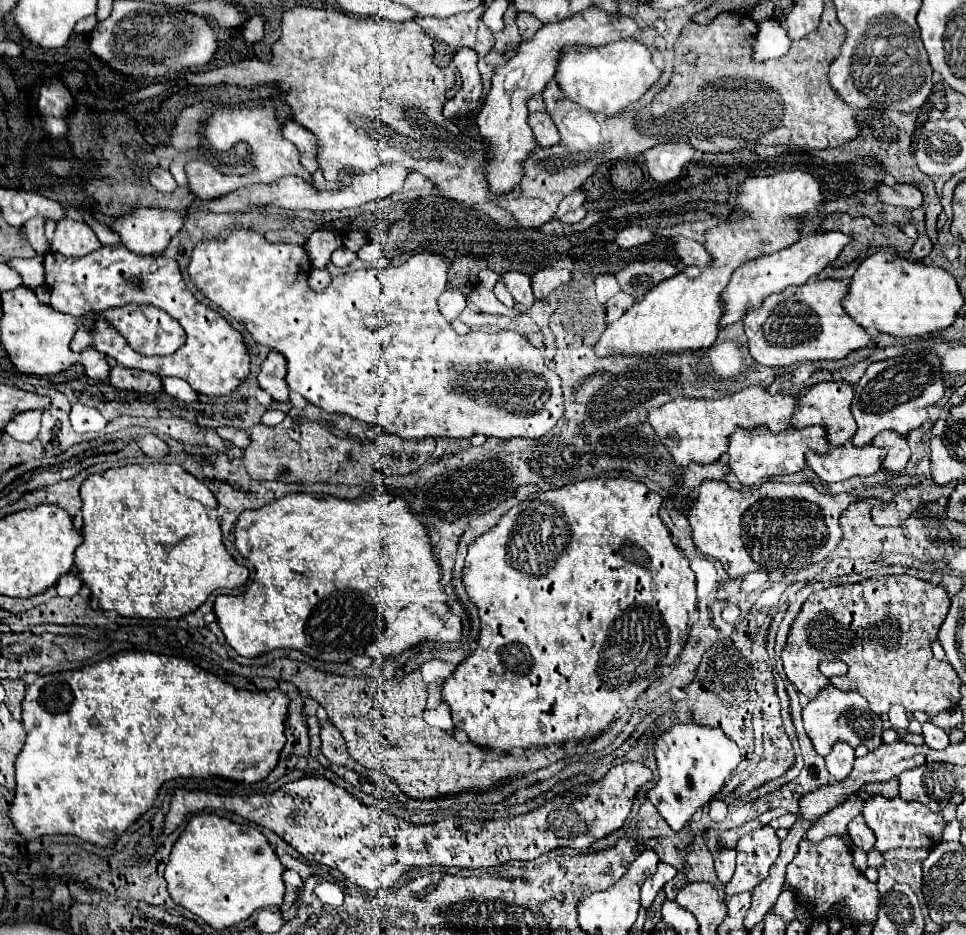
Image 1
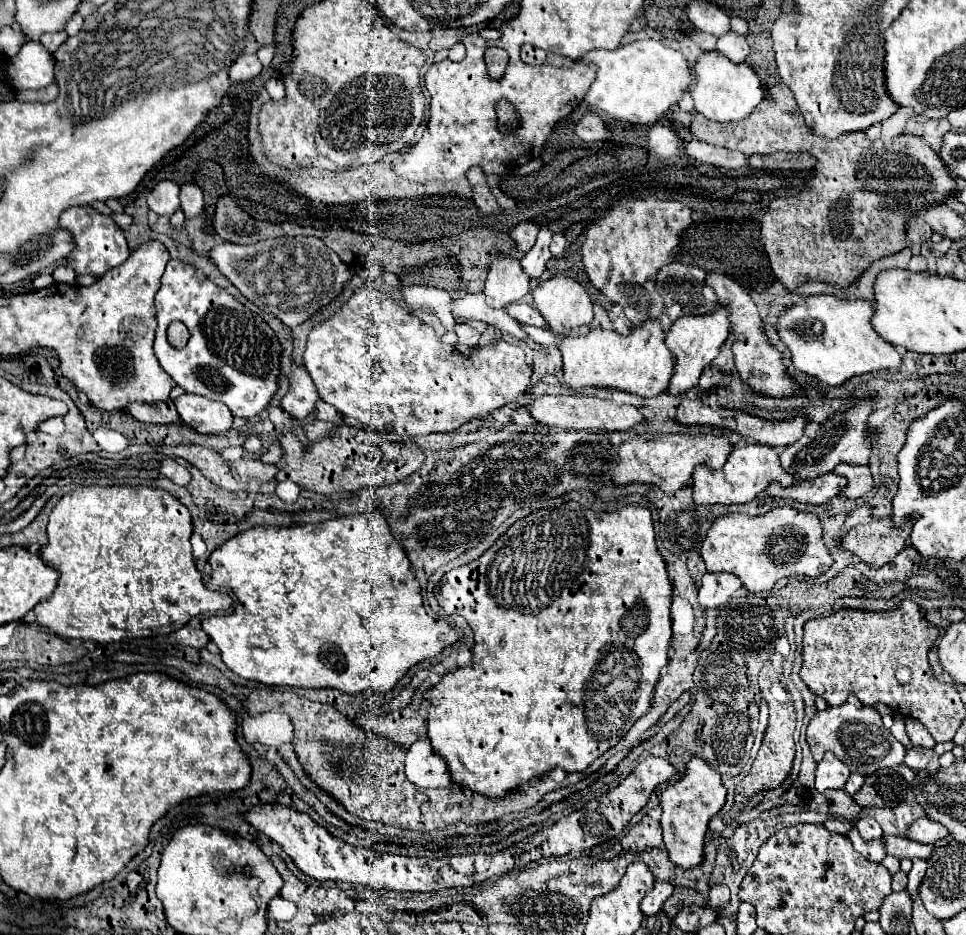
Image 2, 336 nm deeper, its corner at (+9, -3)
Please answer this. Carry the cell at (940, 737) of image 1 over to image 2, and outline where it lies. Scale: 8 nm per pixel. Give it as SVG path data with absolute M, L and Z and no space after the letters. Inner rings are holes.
M918 745L906 749L904 765L908 765L910 769L928 769L928 771L936 771L940 767L938 755L934 753L934 749L924 749Z

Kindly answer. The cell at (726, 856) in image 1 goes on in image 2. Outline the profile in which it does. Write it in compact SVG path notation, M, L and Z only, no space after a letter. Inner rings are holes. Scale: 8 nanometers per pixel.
M710 885L710 905L726 907L730 901L730 893L726 885Z

